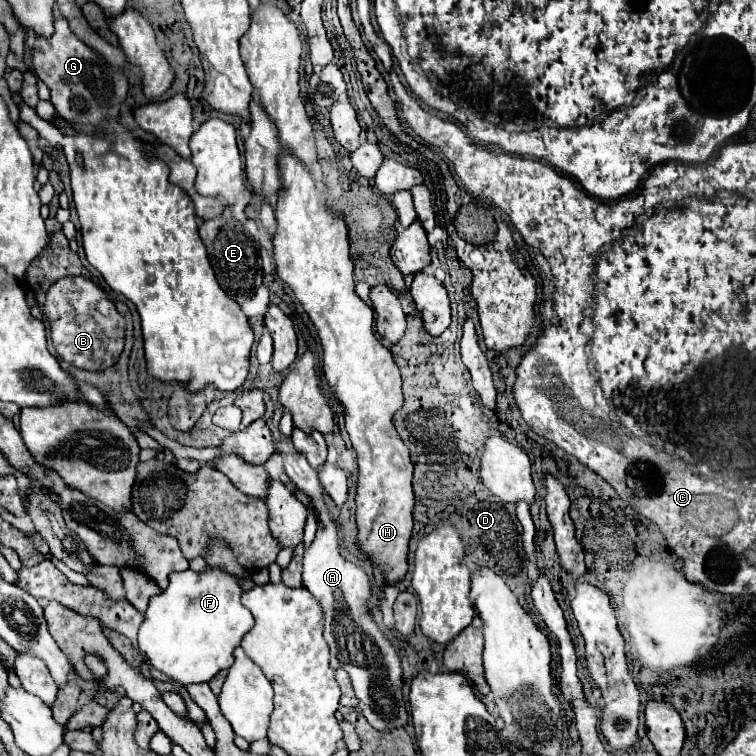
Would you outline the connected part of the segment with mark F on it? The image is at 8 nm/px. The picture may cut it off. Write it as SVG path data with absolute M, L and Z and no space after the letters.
M206 568L202 572L186 570L172 572L170 584L158 596L152 596L144 622L138 632L138 646L148 656L150 664L170 676L172 680L188 686L192 682L210 682L220 670L228 670L234 664L234 648L242 636L254 626L252 614L242 606L242 588L234 574L220 568Z

